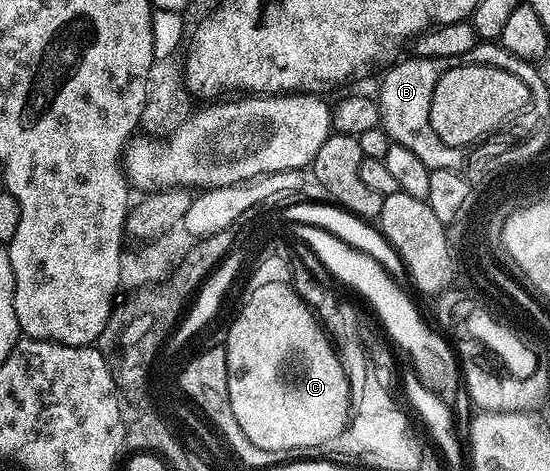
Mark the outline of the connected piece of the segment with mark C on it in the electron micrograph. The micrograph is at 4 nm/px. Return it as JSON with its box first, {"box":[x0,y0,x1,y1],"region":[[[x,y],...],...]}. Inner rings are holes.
{"box":[228,281,351,449],"region":[[[280,281],[259,282],[259,287],[245,296],[230,323],[228,333],[228,397],[244,437],[260,449],[296,449],[323,445],[346,429],[351,416],[344,410],[348,380],[333,343],[296,292],[286,291]]]}

